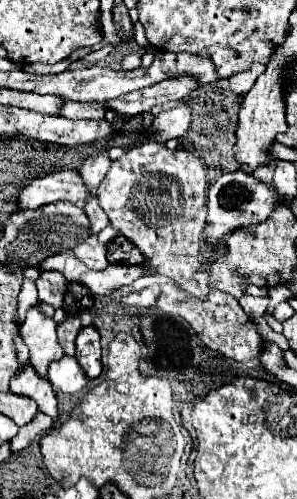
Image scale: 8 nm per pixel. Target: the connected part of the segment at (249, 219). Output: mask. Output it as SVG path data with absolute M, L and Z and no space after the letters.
M234 171L218 177L214 183L210 183L208 189L208 203L206 203L208 215L206 215L206 229L202 233L202 241L214 247L218 241L222 241L226 235L230 235L236 229L262 223L276 207L274 201L276 201L274 187L268 189L252 175L242 175L242 171Z

